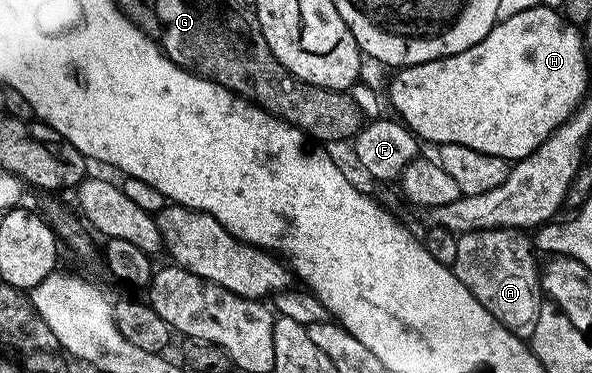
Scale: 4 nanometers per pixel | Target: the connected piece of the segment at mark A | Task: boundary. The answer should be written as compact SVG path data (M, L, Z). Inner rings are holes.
M494 227L484 231L465 231L455 243L455 275L477 301L505 329L520 337L530 336L535 313L541 306L537 294L537 275L531 272L533 243L522 230ZM535 291L536 295L535 296Z

